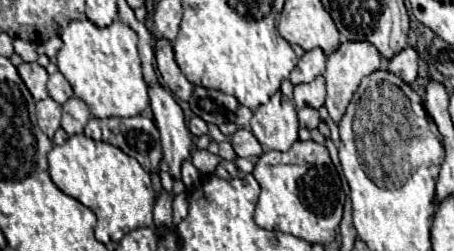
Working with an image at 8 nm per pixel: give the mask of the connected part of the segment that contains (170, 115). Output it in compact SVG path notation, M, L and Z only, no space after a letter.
M162 85L148 87L148 95L154 113L154 123L160 131L164 161L168 163L172 179L180 179L182 161L190 159L192 153L192 139L184 121L184 113L174 101L172 93L168 93Z

